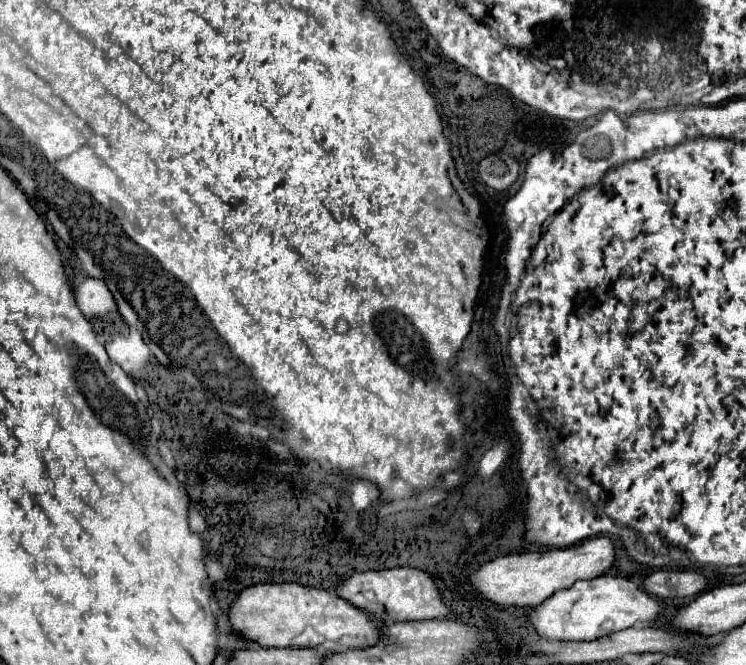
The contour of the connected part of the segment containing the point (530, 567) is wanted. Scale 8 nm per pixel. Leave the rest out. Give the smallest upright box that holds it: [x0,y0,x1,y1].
[470,536,614,606]

